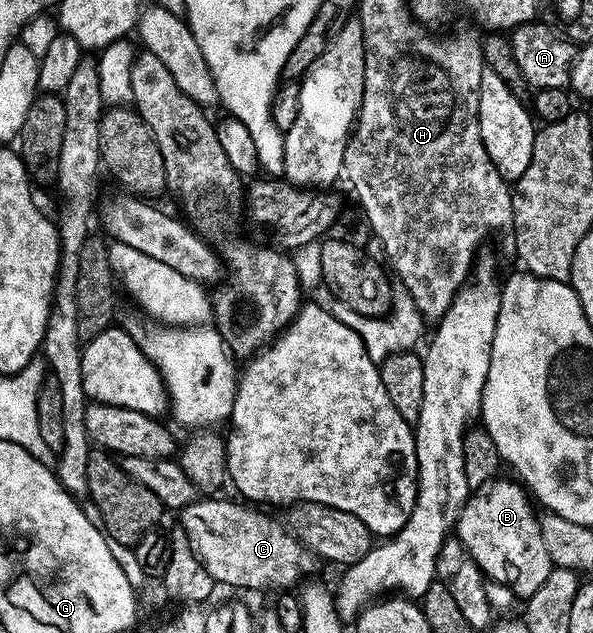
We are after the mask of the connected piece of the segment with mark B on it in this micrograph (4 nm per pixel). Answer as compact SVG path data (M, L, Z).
M493 481L469 497L462 508L460 518L456 521L454 532L470 552L472 559L480 565L480 571L483 574L493 582L501 582L502 585L509 586L513 595L527 596L538 592L538 588L542 588L553 577L552 557L546 550L546 540L540 527L540 518L532 511L534 502L529 491L519 481L500 481Z

